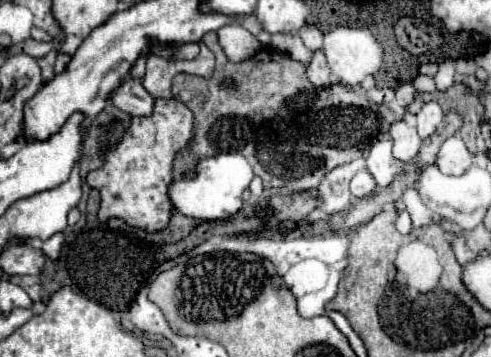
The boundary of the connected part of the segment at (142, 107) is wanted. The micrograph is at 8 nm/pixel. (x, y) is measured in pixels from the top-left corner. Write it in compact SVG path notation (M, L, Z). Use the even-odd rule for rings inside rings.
M127 78L123 80L111 96L111 102L115 108L129 116L149 116L153 110L153 96L145 92L141 82Z

